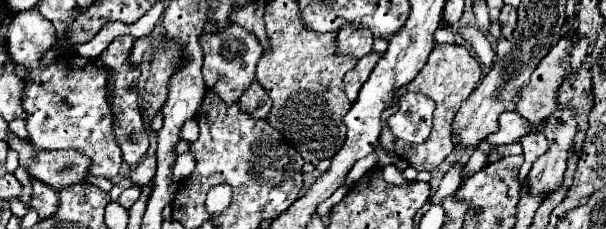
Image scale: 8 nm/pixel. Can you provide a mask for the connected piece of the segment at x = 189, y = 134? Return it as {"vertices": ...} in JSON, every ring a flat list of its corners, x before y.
{"vertices":[[187,120,185,126,183,126,181,132,179,132,179,138,181,138,181,140,187,140,187,142,195,142,195,140,197,140,197,134,199,134,197,122,195,122,195,120]]}

